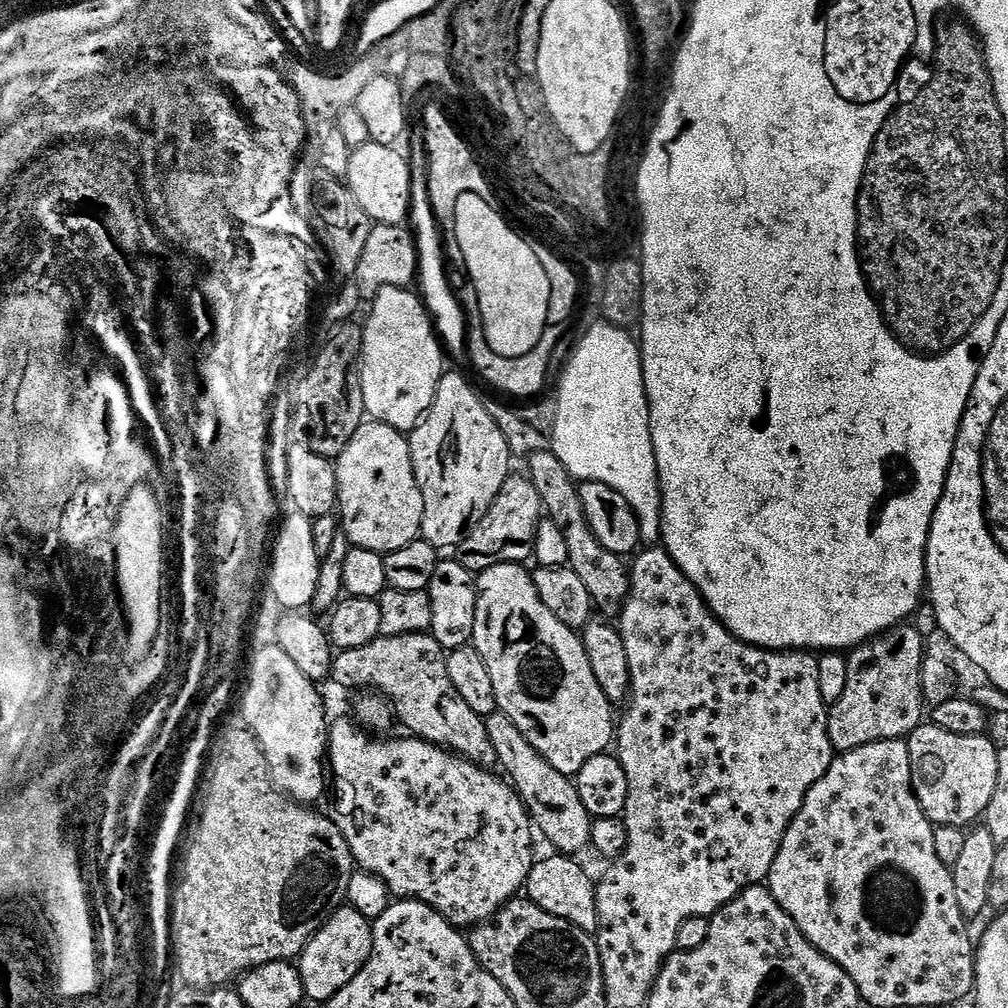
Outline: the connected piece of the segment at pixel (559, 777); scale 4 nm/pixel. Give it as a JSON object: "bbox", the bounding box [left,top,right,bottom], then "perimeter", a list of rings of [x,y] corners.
{"bbox":[484,710,593,854],"perimeter":[[[499,710],[485,719],[484,725],[490,734],[490,742],[494,742],[494,750],[499,767],[504,767],[503,775],[510,778],[510,783],[516,789],[520,799],[523,800],[533,825],[553,844],[555,851],[560,854],[583,853],[592,843],[593,817],[582,806],[582,798],[578,794],[575,783],[569,777],[564,776],[514,726],[514,722],[508,715]]]}

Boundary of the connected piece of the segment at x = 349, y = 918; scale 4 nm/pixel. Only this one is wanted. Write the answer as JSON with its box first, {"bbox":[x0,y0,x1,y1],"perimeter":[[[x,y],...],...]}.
{"bbox":[298,906,373,1002],"perimeter":[[[345,906],[339,908],[317,930],[311,942],[298,957],[298,967],[304,995],[309,1001],[326,1002],[338,994],[366,966],[372,956],[372,926],[373,921],[364,917],[355,908]]]}

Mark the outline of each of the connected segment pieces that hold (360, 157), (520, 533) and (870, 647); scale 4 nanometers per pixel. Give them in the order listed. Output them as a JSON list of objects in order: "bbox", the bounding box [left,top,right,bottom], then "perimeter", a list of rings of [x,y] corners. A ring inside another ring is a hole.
[{"bbox":[346,144,412,225],"perimeter":[[[363,144],[350,158],[346,187],[357,205],[376,224],[403,225],[412,207],[412,170],[409,157],[390,144]]]},{"bbox":[455,475,542,574],"perimeter":[[[509,475],[507,486],[500,491],[498,498],[494,498],[482,522],[478,522],[475,530],[455,549],[455,559],[466,566],[469,572],[479,574],[490,566],[524,564],[533,559],[536,531],[542,521],[542,505],[538,490],[534,490],[529,484],[527,475]],[[516,488],[525,488],[525,492],[519,492]]]},{"bbox":[828,626,926,753],"perimeter":[[[897,626],[884,633],[883,636],[875,637],[868,641],[866,644],[860,645],[847,657],[848,661],[848,677],[846,678],[846,688],[844,689],[842,696],[836,702],[831,705],[828,713],[828,729],[830,730],[830,742],[833,749],[837,753],[849,752],[855,748],[861,748],[867,744],[873,744],[874,742],[882,742],[883,740],[899,740],[901,738],[907,738],[912,731],[920,727],[922,721],[926,716],[926,701],[924,698],[924,691],[922,690],[922,662],[924,661],[924,645],[926,643],[925,637],[920,637],[920,632],[916,628],[908,628],[909,626]]]}]

